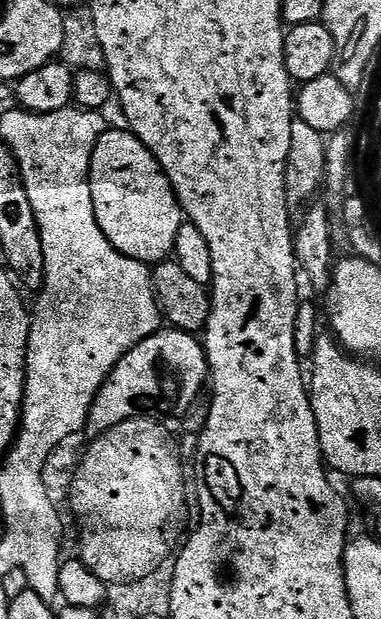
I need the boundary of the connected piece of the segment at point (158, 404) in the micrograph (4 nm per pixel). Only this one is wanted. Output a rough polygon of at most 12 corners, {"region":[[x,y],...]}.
{"region":[[165,327],[138,342],[100,387],[87,431],[137,413],[187,413],[208,356]]}

